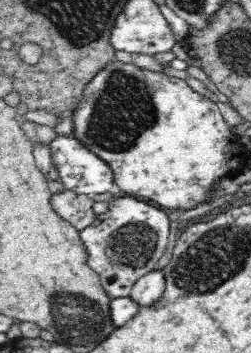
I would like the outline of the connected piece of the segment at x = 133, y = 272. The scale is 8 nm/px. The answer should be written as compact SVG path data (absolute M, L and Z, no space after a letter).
M118 193L110 203L110 211L98 214L92 225L80 231L90 254L90 267L101 276L102 285L112 299L128 296L138 279L154 269L166 253L171 226L168 216L142 200Z

